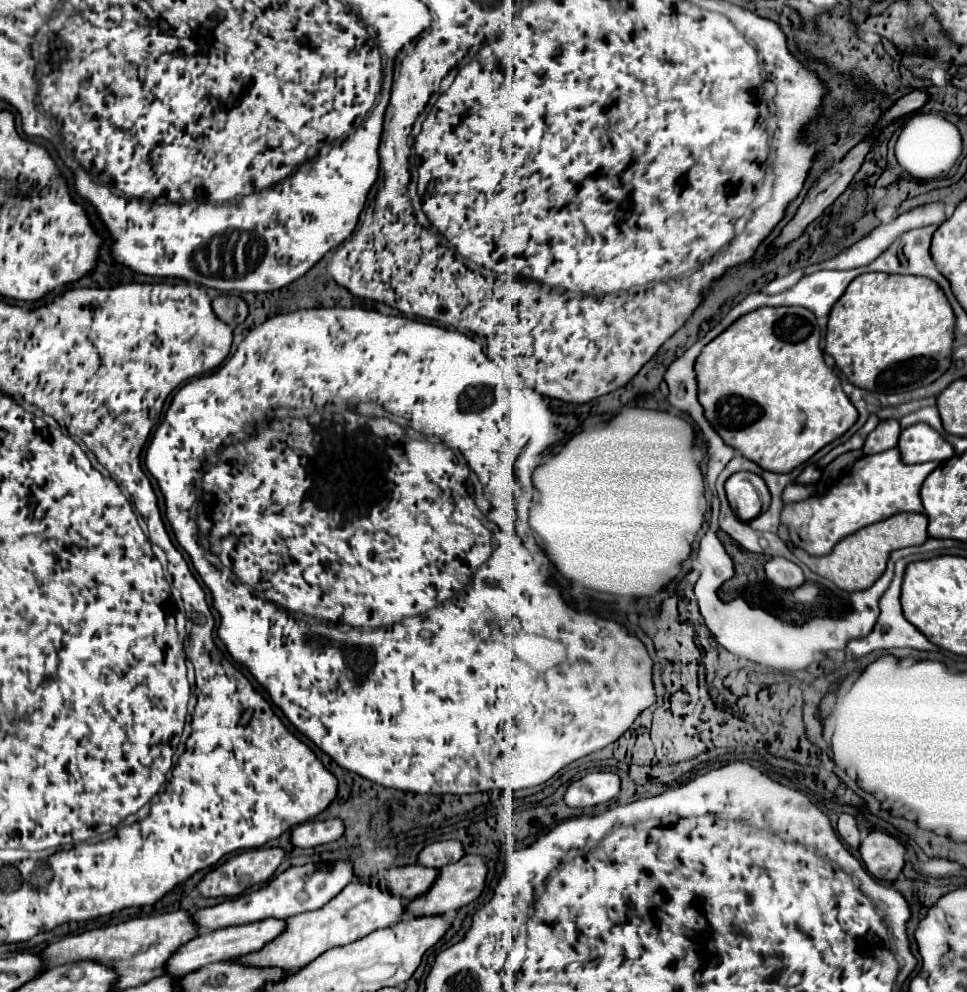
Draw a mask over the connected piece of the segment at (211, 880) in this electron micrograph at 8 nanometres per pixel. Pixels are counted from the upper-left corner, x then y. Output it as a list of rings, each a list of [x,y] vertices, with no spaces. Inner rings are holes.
[[[259,847],[243,851],[209,871],[197,883],[197,891],[201,897],[237,897],[249,885],[271,879],[283,859],[285,851],[281,847]],[[239,877],[249,877],[249,883],[239,883]]]

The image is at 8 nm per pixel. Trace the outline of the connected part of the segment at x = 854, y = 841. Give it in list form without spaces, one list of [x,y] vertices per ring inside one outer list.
[[[841,813],[839,823],[837,823],[837,831],[841,835],[841,839],[851,847],[851,849],[859,849],[859,829],[857,829],[857,821],[853,815],[849,813]]]

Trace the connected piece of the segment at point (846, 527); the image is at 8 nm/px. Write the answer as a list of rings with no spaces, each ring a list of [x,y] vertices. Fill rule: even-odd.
[[[897,447],[877,455],[865,455],[853,465],[847,475],[837,479],[829,493],[825,493],[823,497],[811,497],[801,503],[785,505],[785,509],[781,511],[781,521],[789,527],[791,543],[795,547],[807,551],[813,557],[827,555],[843,537],[855,533],[861,527],[887,519],[899,511],[921,511],[923,507],[919,489],[933,469],[935,463],[903,463]]]

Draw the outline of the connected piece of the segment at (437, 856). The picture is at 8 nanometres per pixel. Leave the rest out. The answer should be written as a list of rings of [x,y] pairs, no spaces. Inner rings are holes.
[[[437,841],[437,843],[427,845],[417,855],[417,865],[441,869],[449,863],[457,863],[463,855],[465,855],[465,851],[463,851],[463,845],[459,841]]]

